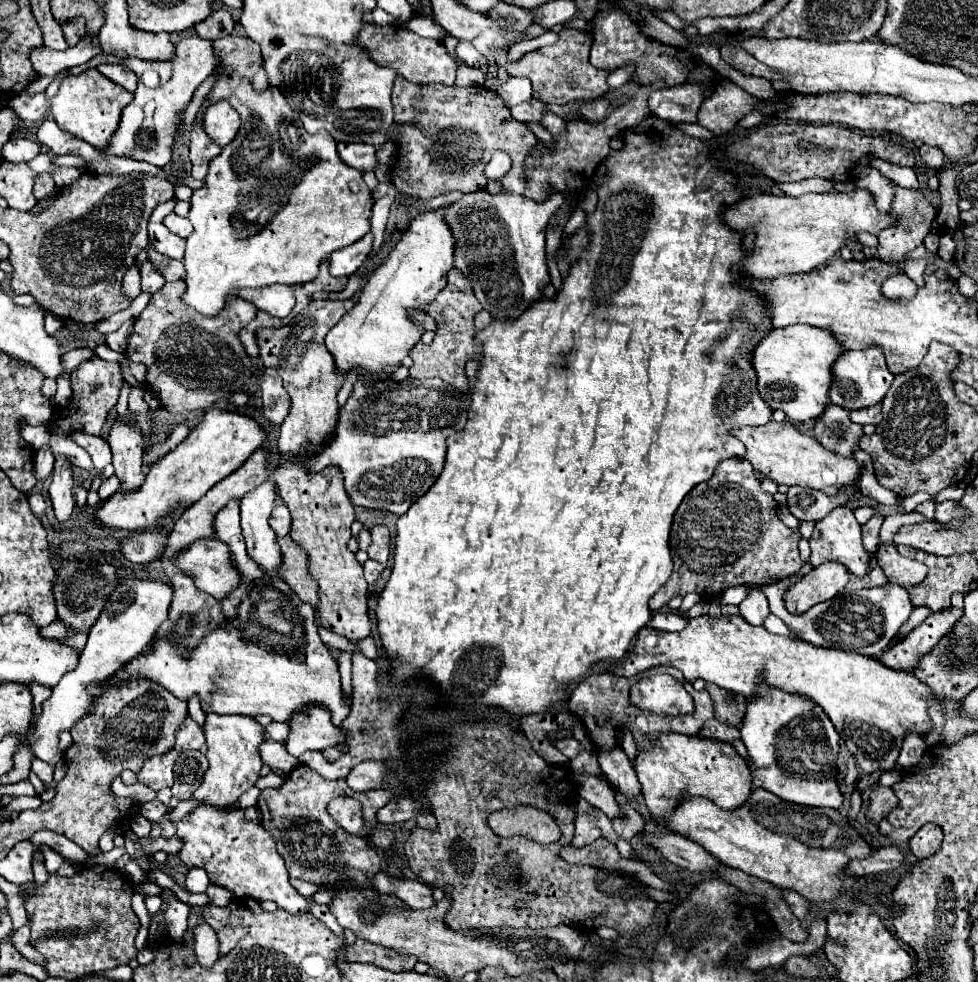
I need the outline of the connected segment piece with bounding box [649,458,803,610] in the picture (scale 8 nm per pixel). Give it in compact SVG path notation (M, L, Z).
M729 458L723 460L713 478L707 482L697 484L685 500L679 504L675 512L675 520L671 526L671 558L673 558L673 574L659 588L651 600L649 608L659 610L663 608L673 596L697 592L703 600L717 598L729 586L749 586L749 584L769 584L775 578L787 578L801 568L799 558L799 530L787 528L777 516L777 502L771 494L761 490L761 480L753 466L743 458Z

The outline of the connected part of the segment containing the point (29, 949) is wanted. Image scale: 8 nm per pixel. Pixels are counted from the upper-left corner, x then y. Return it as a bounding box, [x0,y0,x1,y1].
[11,924,45,964]

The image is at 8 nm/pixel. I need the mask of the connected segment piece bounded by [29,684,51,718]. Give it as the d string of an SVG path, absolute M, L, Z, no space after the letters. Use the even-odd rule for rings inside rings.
M29 684L29 688L31 688L31 694L33 694L33 706L35 706L33 718L37 718L39 712L41 712L43 700L47 700L51 696L51 688L45 688L45 684Z

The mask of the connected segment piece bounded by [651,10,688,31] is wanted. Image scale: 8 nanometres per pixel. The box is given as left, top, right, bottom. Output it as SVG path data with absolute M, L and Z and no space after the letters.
M651 10L651 12L676 30L682 31L688 26L687 23L683 22L671 11Z

